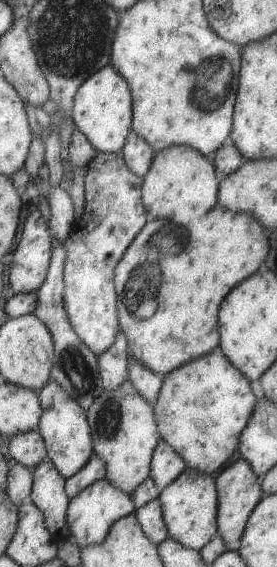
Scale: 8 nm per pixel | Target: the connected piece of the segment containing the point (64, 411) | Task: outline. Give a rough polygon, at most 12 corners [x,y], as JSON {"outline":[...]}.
{"outline":[[55,380],[36,393],[46,460],[70,478],[93,453],[86,411]]}

